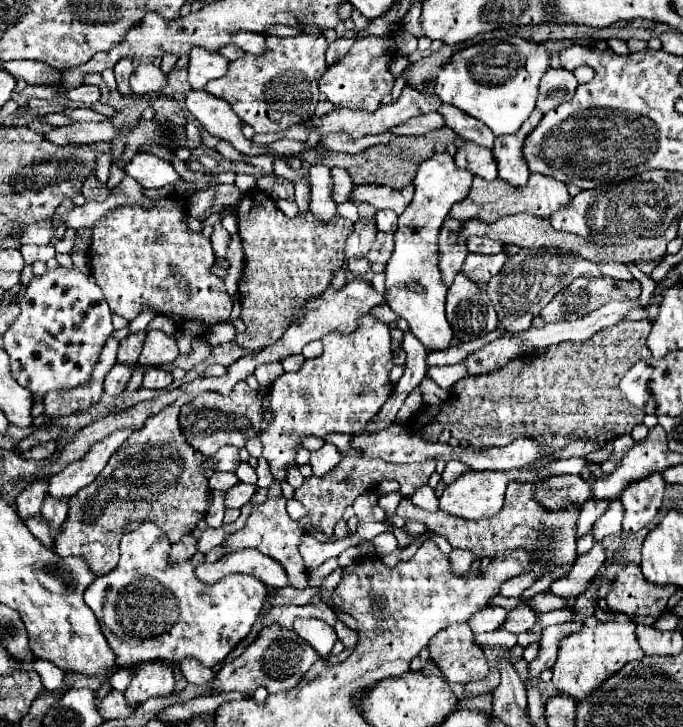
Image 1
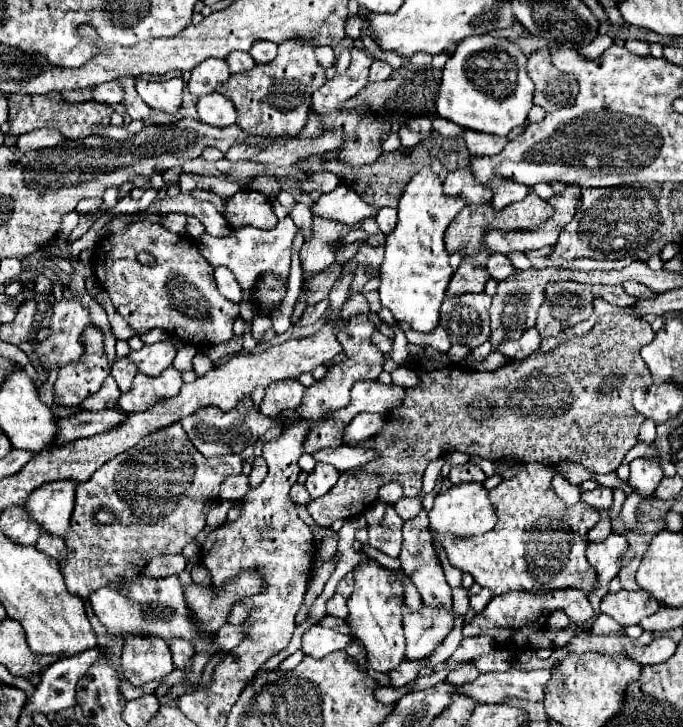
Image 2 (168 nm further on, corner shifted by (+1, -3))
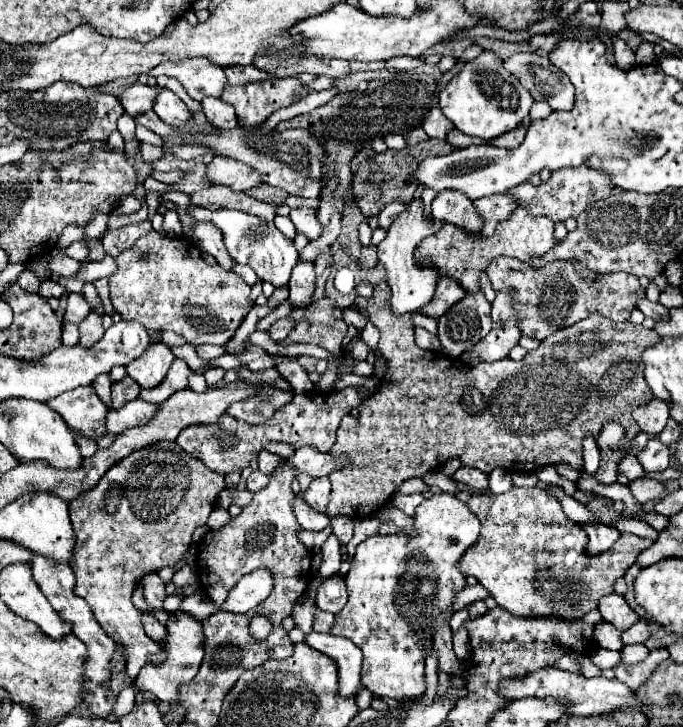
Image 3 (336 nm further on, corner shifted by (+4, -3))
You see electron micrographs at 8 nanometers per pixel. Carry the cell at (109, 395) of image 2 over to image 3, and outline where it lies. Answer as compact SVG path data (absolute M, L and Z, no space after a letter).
M94 385L76 387L48 401L48 407L64 417L64 421L88 439L104 435L104 419L108 407L100 401Z

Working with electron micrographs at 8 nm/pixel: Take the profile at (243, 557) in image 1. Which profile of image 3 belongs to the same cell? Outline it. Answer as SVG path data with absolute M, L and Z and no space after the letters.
M186 611L170 613L166 627L168 627L168 637L164 643L166 659L162 663L146 663L146 667L142 667L140 675L136 677L136 687L138 691L150 691L158 701L178 703L178 687L182 683L190 683L200 669L204 657L204 635L202 623L192 615L188 615Z

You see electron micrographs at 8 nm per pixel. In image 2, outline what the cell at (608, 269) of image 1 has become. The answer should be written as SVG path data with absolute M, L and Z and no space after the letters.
M627 281L627 283L623 283L623 287L625 287L625 291L627 291L631 297L641 299L641 301L655 297L655 293L651 293L645 285L639 285L639 283L635 283L635 281Z

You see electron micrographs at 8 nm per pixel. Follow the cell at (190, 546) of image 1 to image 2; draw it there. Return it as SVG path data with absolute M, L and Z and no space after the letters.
M167 555L167 557L157 557L153 559L143 575L145 577L153 577L153 579L161 579L161 577L171 577L171 575L179 575L183 569L187 567L187 561L183 555Z

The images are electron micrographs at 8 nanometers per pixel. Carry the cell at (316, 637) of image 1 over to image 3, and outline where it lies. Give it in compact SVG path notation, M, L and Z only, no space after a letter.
M312 631L312 633L306 635L304 643L336 661L342 697L350 697L350 695L358 693L362 651L358 651L358 647L354 647L354 643L350 639L342 639L342 637Z

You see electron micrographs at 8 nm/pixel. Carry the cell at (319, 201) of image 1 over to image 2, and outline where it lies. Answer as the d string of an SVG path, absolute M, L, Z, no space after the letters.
M313 217L313 221L315 221L315 235L303 243L303 249L299 253L301 267L303 267L303 281L307 281L309 277L325 271L325 267L329 267L335 261L335 241L339 239L339 233L343 229L339 223L329 223L325 219Z

